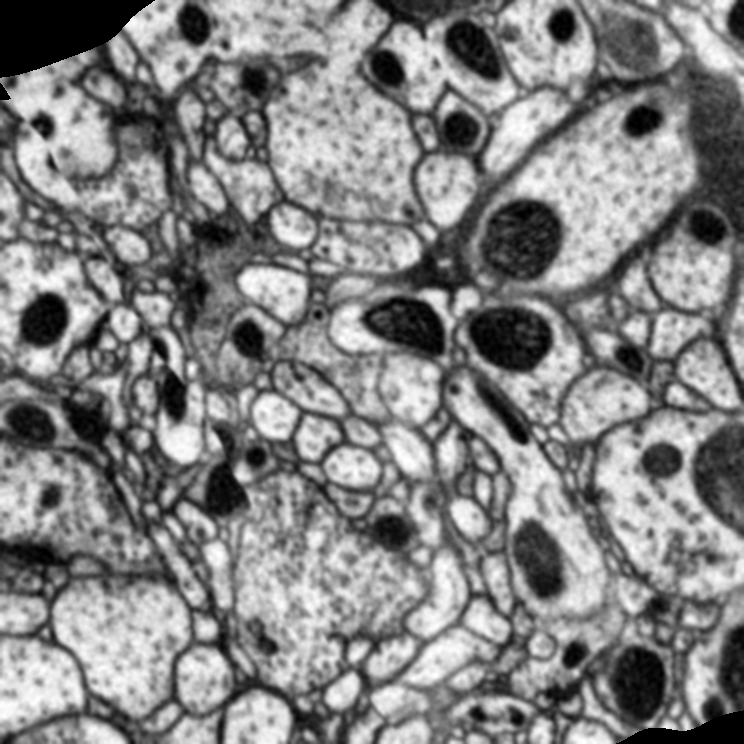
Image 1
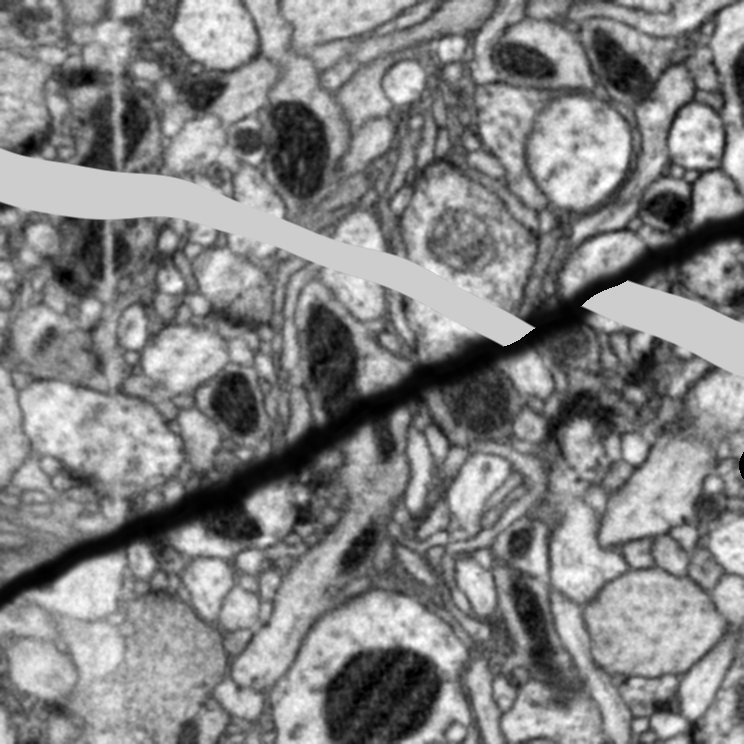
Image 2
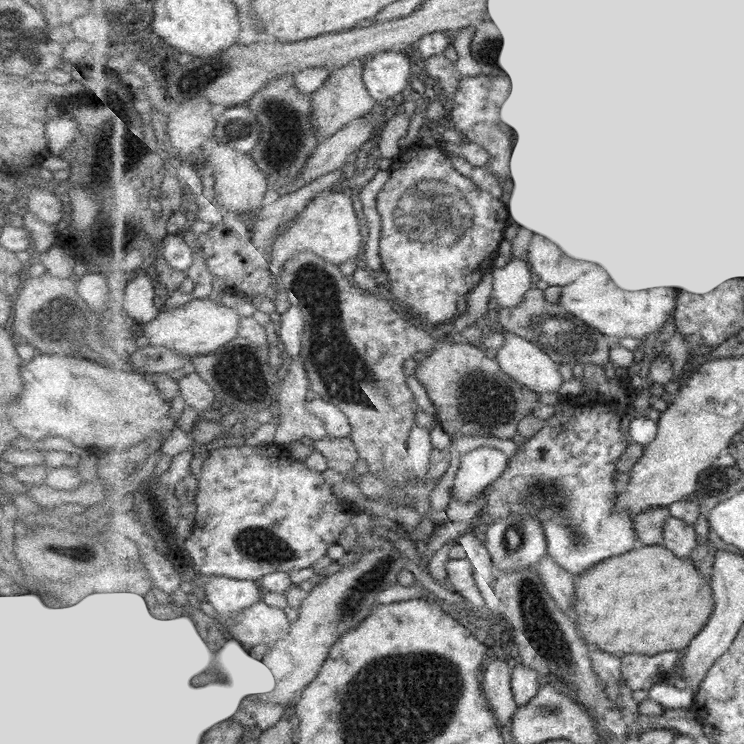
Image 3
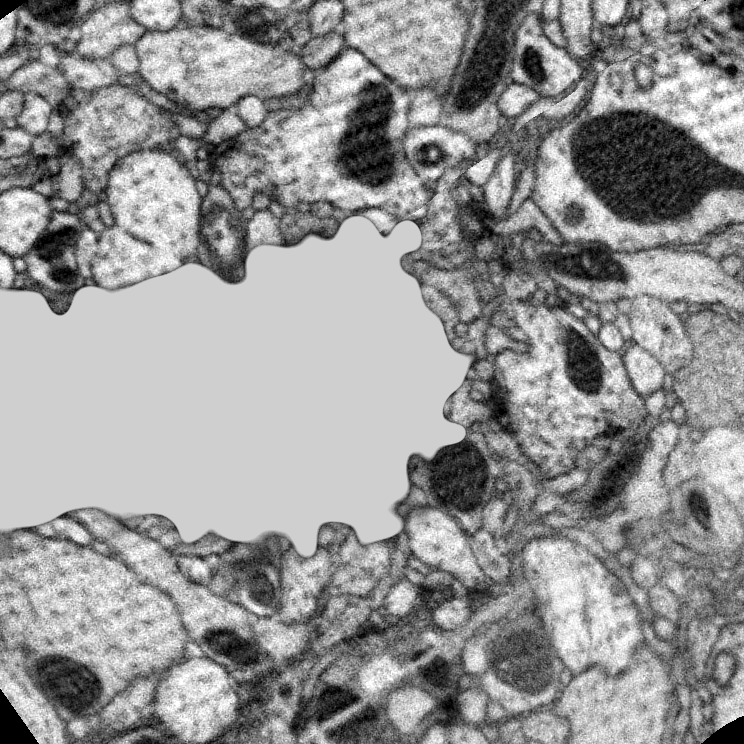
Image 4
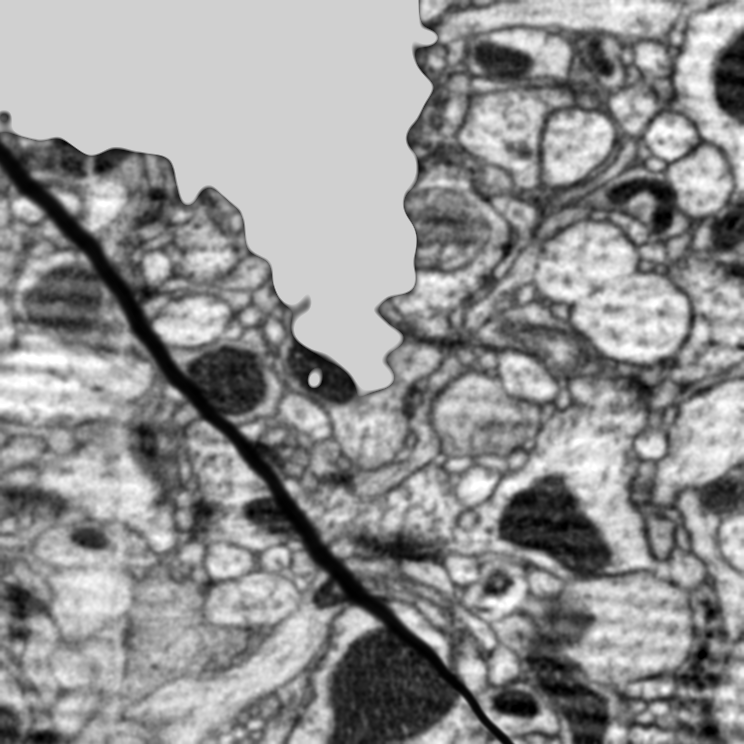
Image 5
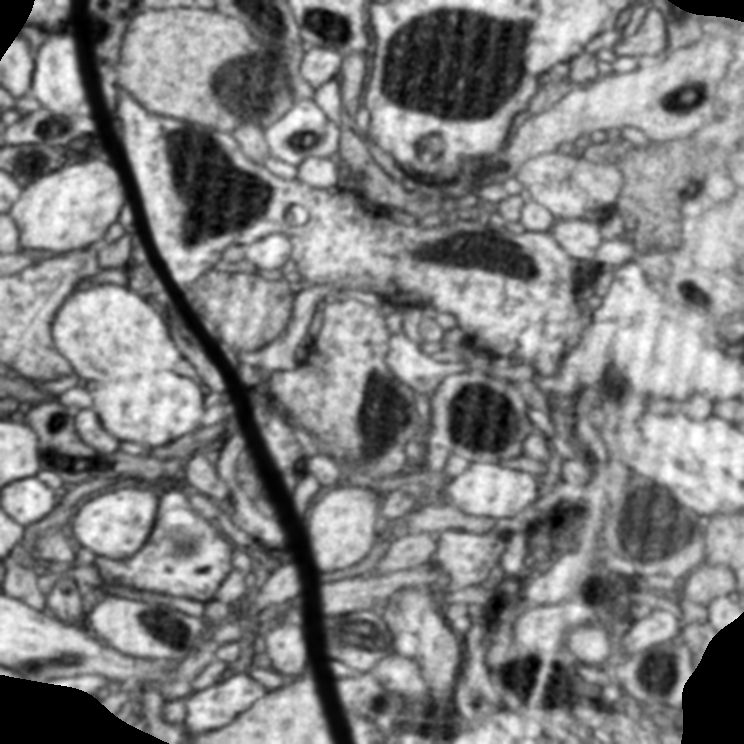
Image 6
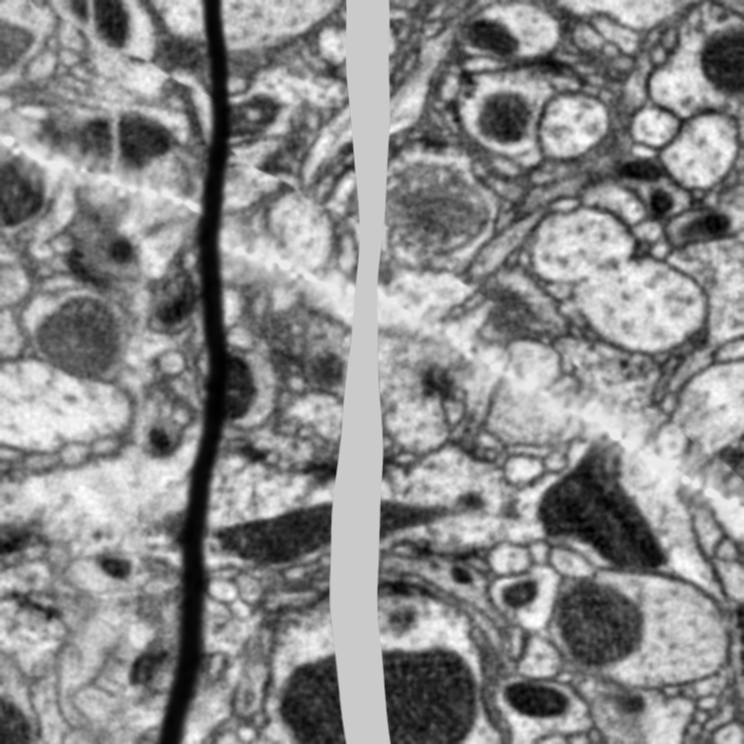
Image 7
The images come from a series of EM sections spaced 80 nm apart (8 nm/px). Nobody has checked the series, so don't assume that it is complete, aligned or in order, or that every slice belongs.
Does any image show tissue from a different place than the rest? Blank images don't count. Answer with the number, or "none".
1

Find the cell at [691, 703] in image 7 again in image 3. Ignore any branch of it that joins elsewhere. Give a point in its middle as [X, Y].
[525, 611]

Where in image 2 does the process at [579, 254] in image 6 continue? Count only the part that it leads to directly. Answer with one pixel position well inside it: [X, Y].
[208, 581]

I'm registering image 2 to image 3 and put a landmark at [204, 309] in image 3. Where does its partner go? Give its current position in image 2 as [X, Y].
[198, 333]

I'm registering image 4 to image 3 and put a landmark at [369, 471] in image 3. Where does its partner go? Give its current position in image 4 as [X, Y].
[464, 323]

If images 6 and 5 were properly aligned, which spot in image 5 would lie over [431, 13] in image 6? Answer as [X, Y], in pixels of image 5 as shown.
[430, 728]

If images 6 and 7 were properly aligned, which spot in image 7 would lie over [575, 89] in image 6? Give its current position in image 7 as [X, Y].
[226, 718]

